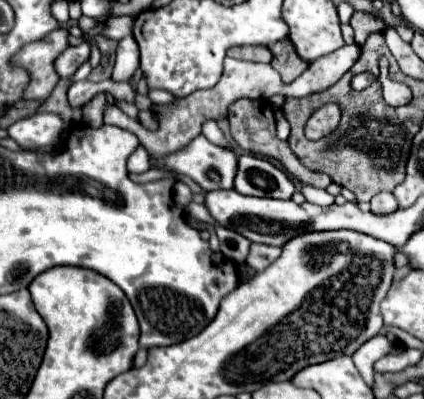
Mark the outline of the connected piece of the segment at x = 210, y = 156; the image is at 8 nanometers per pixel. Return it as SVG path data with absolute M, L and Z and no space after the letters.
M203 135L187 145L187 149L171 153L171 157L155 163L189 175L205 191L233 189L233 179L237 173L237 155L229 149L209 143Z

